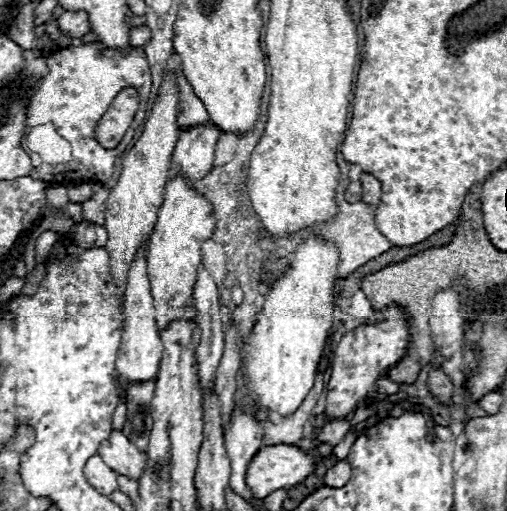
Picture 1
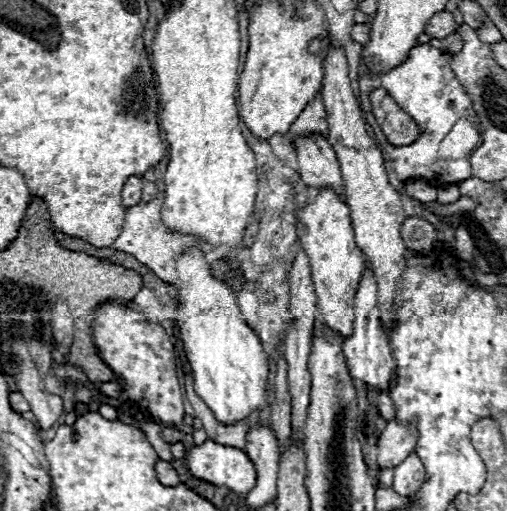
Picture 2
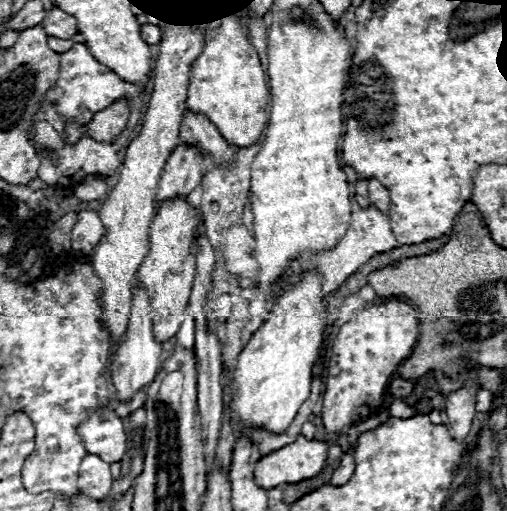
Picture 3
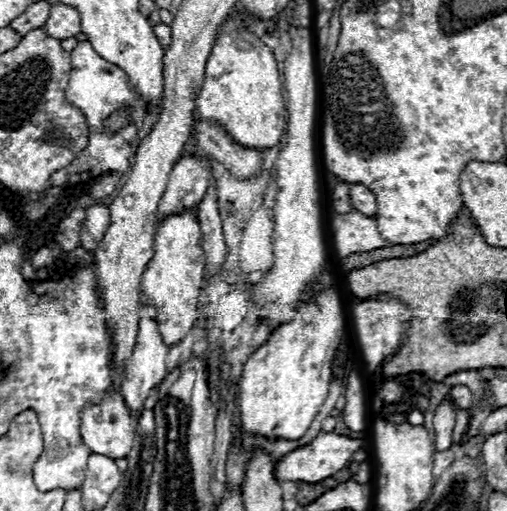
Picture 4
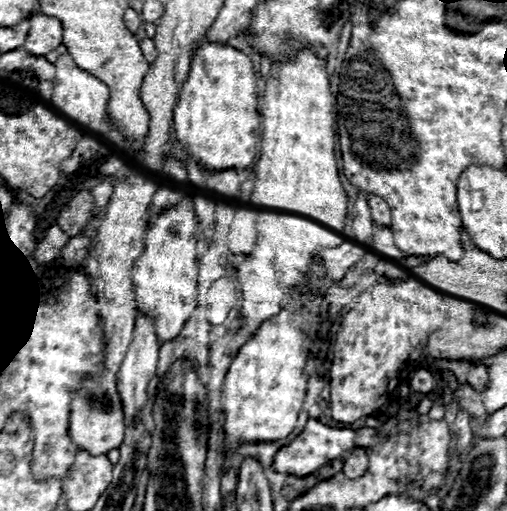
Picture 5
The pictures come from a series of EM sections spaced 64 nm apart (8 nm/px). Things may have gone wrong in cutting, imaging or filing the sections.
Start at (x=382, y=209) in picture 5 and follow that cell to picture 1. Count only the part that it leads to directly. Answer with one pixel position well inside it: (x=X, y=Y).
(x=372, y=189)

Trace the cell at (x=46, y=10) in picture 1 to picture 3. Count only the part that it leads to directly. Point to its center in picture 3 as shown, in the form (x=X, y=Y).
(x=32, y=14)

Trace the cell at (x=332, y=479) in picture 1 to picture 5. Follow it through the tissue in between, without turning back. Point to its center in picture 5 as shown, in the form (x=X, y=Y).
(x=356, y=466)

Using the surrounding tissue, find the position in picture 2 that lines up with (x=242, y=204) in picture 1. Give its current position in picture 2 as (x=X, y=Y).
(x=264, y=204)

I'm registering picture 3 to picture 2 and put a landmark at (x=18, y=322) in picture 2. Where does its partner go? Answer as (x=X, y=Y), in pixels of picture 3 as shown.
(x=488, y=322)

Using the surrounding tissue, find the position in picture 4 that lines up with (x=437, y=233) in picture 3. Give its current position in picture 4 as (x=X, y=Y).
(x=427, y=234)

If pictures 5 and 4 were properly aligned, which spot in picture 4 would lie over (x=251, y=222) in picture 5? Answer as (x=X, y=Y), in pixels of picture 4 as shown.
(x=264, y=236)

